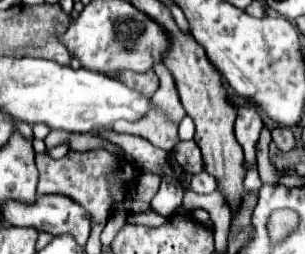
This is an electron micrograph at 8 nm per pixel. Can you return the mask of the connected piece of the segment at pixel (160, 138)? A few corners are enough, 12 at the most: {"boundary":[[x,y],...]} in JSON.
{"boundary":[[165,64],[153,72],[161,86],[155,108],[139,122],[119,120],[117,132],[137,134],[153,146],[173,150],[185,110]]}

